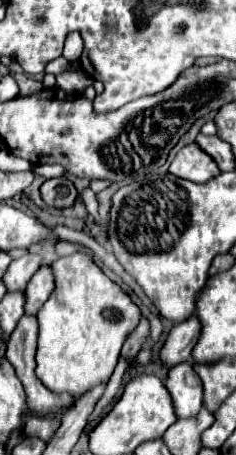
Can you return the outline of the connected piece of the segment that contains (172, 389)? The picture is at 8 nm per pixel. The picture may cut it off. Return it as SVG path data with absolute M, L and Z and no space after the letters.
M191 363L175 365L169 371L165 387L173 397L177 417L195 417L199 413L203 403L203 383Z

